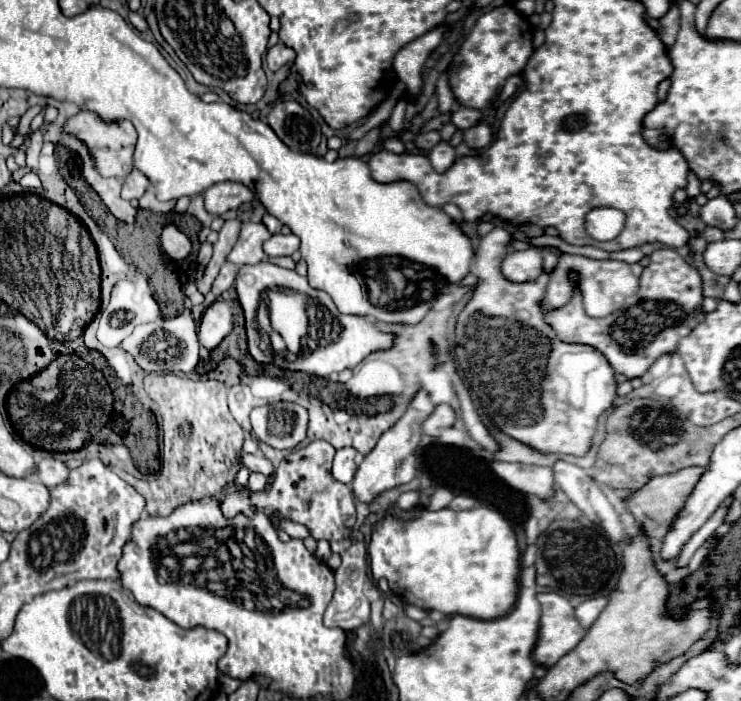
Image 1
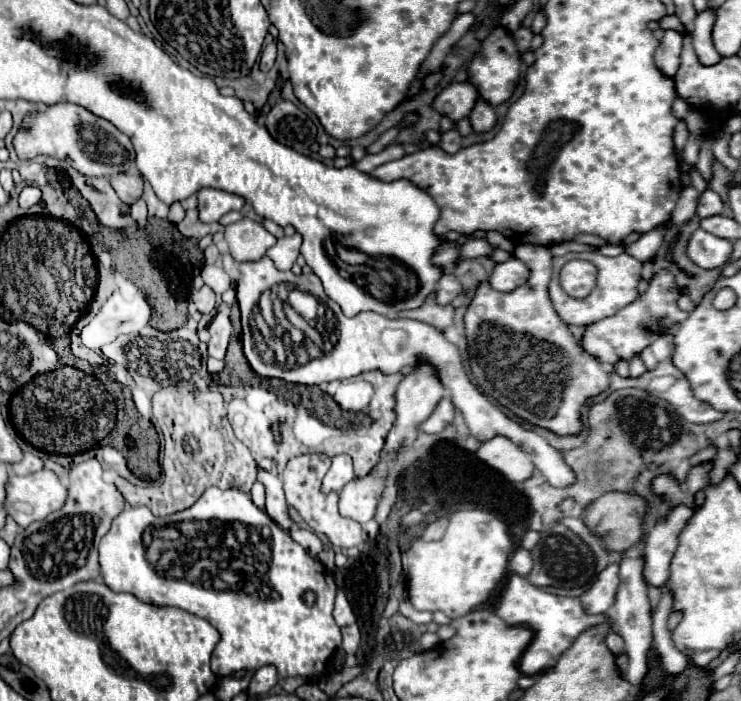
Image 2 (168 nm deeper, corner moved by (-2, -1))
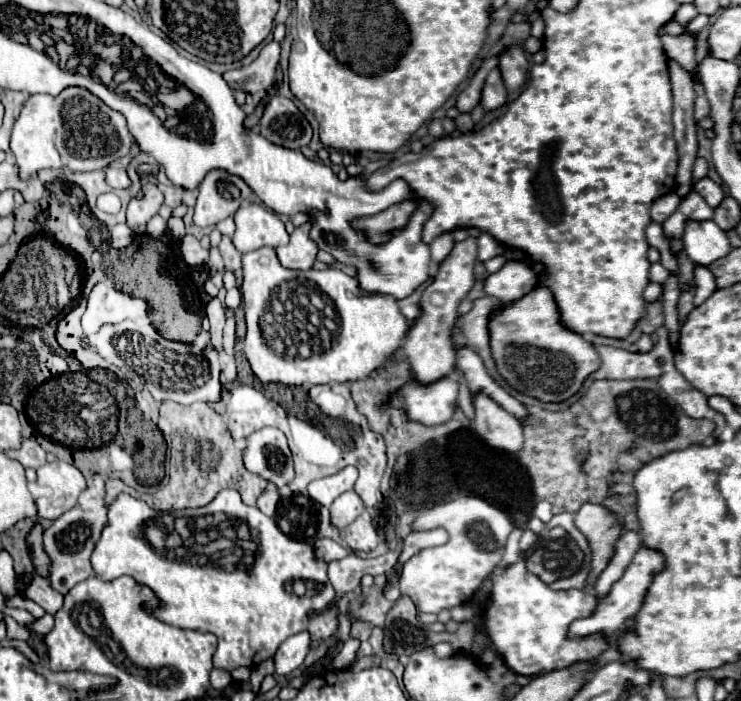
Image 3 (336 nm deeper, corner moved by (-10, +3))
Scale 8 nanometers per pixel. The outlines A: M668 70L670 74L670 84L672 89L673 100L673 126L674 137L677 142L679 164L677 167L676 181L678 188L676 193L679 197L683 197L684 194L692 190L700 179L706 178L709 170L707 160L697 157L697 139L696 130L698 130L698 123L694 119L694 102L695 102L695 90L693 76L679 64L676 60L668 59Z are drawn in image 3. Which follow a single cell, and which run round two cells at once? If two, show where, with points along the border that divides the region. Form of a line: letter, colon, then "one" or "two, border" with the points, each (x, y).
A: two, border (697, 157), (692, 163), (690, 175), (690, 183), (692, 185)

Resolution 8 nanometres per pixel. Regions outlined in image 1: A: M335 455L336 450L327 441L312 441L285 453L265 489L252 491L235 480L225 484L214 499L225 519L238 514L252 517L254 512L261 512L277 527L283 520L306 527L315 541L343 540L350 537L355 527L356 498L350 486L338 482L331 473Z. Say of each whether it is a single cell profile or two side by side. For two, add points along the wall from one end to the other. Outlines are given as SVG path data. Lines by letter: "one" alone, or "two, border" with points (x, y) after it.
A: one

